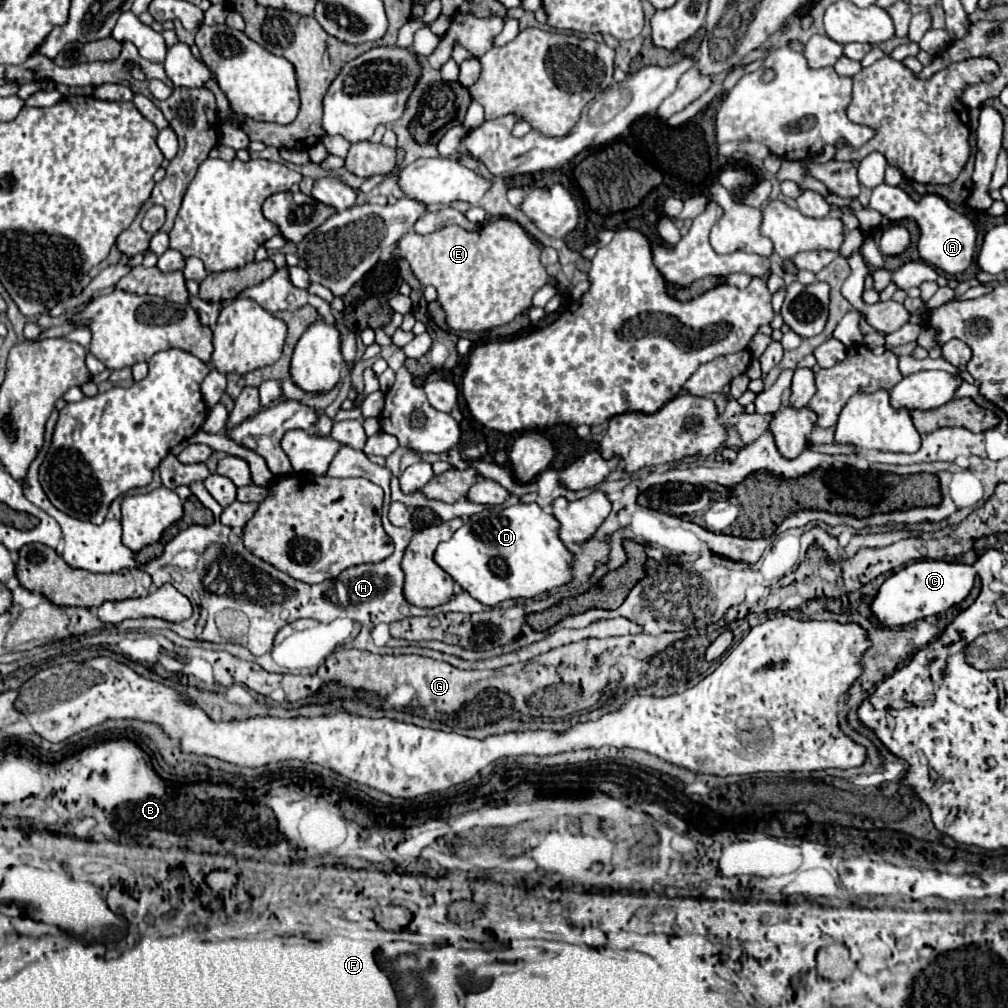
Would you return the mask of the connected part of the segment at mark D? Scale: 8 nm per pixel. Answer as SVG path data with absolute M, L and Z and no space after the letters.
M517 503L517 505L495 505L485 507L481 513L471 515L449 541L441 541L433 555L435 563L451 575L455 583L459 583L473 599L483 605L499 605L505 599L517 597L535 597L553 587L561 587L571 581L571 559L573 555L567 547L557 539L557 519L551 513L543 511L537 503Z

